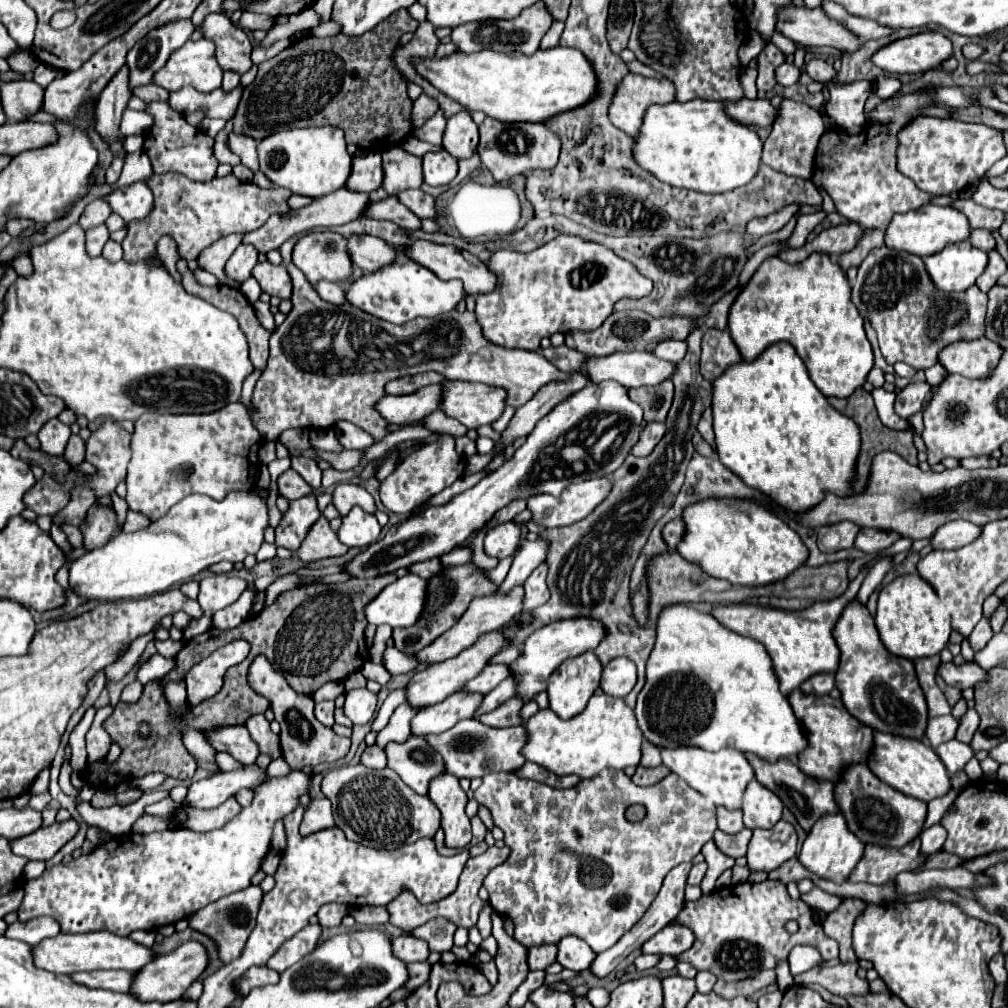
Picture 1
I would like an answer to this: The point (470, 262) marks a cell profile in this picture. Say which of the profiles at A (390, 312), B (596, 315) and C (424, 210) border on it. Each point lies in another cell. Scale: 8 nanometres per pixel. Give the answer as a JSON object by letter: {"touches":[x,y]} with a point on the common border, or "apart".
{"A":{"touches":[436,274]},"B":{"touches":[496,281]},"C":"apart"}

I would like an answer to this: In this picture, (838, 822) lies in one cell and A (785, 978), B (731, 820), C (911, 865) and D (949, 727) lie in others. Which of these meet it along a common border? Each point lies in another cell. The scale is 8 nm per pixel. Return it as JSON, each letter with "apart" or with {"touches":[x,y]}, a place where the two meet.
{"A":"apart","B":"apart","C":{"touches":[857,863]},"D":"apart"}

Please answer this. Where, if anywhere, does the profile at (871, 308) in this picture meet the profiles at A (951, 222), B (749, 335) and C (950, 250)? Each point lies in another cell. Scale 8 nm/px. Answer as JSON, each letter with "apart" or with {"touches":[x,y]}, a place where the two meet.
{"A":{"touches":[903,250]},"B":{"touches":[855,305]},"C":{"touches":[935,287]}}

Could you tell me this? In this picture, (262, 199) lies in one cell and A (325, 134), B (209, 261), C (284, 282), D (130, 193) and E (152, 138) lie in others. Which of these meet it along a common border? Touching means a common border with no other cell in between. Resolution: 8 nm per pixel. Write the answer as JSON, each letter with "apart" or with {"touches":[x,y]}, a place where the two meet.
{"A":{"touches":[284,188]},"B":{"touches":[216,242]},"C":"apart","D":{"touches":[151,207]},"E":{"touches":[185,176]}}

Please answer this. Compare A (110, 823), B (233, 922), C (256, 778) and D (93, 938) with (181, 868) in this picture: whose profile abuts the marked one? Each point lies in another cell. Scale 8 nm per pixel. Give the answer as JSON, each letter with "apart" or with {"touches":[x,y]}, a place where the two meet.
{"A":{"touches":[122,834]},"B":{"touches":[217,899]},"C":{"touches":[260,784]},"D":{"touches":[95,930]}}

